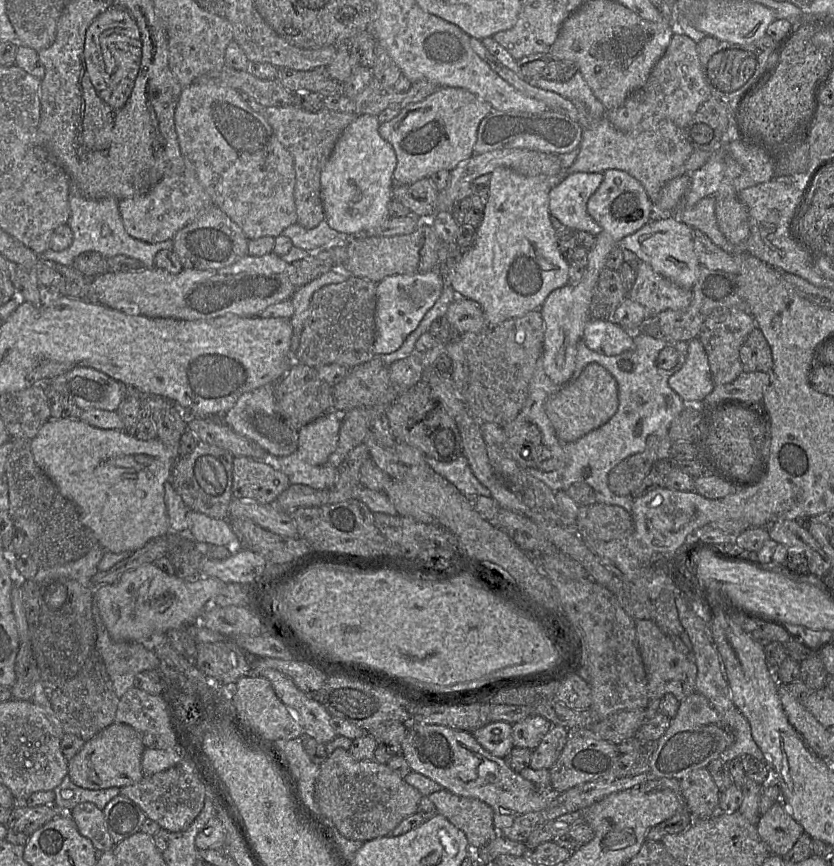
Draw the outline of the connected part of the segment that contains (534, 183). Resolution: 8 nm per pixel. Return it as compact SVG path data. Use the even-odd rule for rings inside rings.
M498 167L491 173L489 198L483 220L476 229L475 242L457 263L451 282L459 297L480 304L489 325L540 309L552 291L568 284L569 261L558 249L556 231L550 222L548 179L546 175L524 176L506 167Z

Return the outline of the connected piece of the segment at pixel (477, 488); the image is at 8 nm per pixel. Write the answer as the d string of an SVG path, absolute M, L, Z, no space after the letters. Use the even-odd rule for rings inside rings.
M461 455L451 462L441 462L425 456L426 463L440 476L452 483L467 498L490 497L491 493L473 474L468 460Z

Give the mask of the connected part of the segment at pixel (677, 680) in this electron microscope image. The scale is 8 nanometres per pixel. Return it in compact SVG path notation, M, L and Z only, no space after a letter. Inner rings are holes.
M651 619L635 620L638 649L647 673L647 693L650 703L657 703L670 693L681 702L696 691L697 666L677 650L673 639Z

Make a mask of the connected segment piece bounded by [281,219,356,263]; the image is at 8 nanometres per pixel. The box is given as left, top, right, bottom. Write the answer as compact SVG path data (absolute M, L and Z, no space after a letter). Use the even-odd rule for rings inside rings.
M326 219L312 229L295 223L284 229L281 234L289 237L293 242L291 250L281 256L288 263L306 259L322 248L333 247L332 245L346 242L350 237L356 237L356 235L340 234L329 226Z

